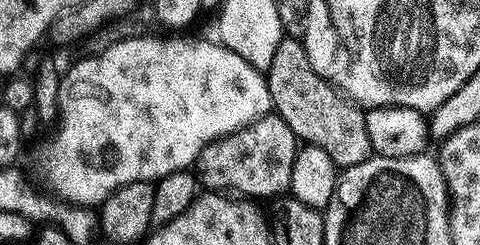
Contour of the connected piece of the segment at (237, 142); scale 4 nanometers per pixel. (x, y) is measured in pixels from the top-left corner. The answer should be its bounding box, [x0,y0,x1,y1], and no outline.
[198,113,298,197]

